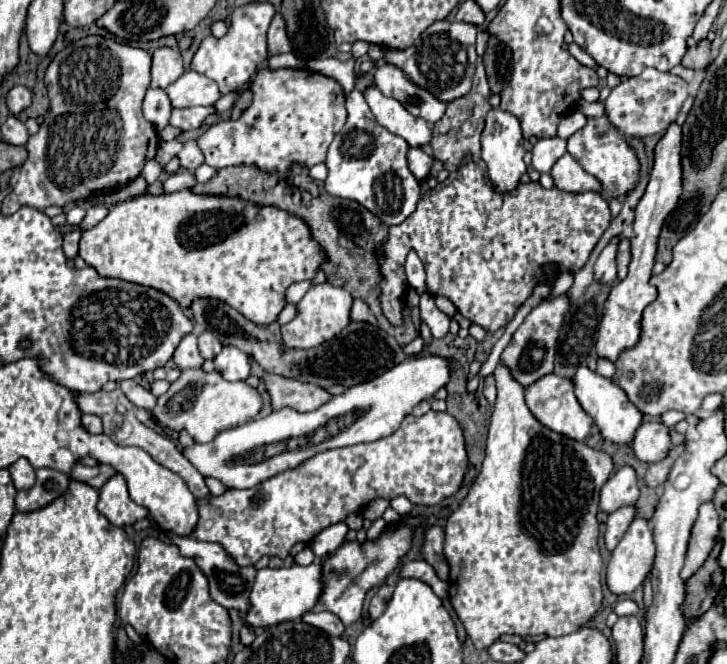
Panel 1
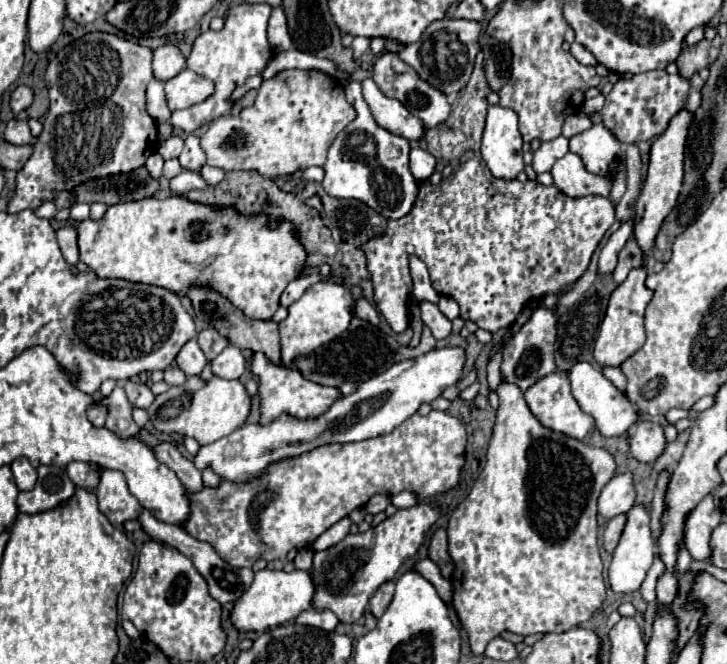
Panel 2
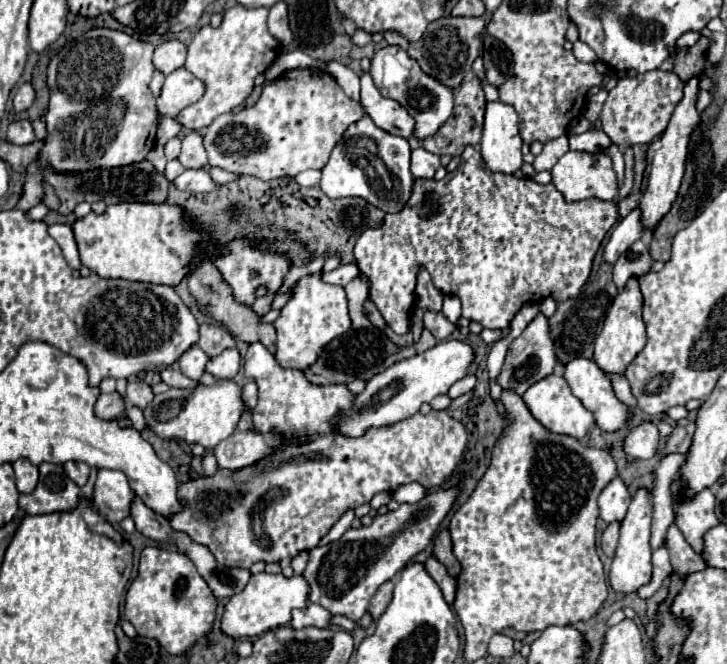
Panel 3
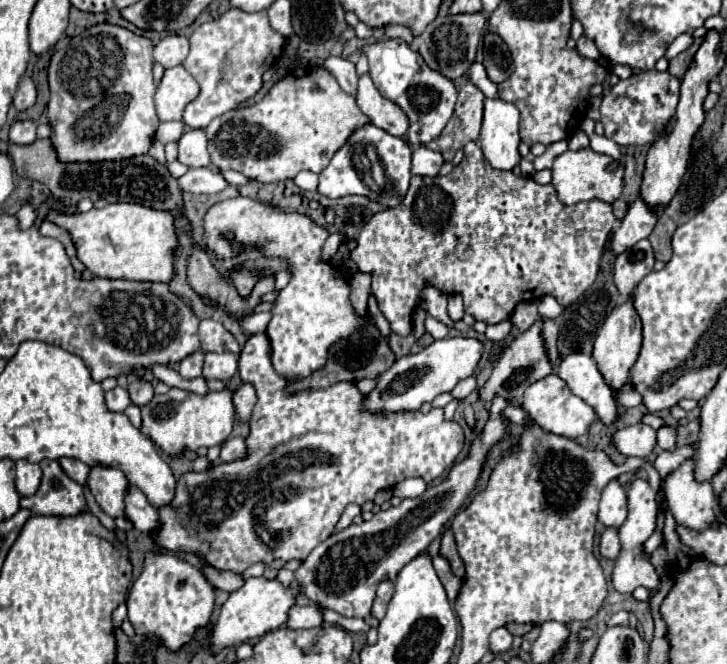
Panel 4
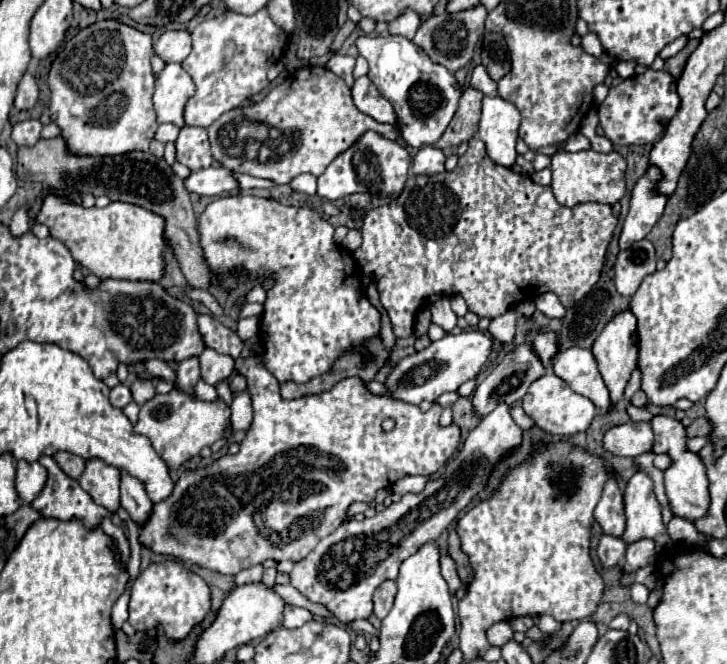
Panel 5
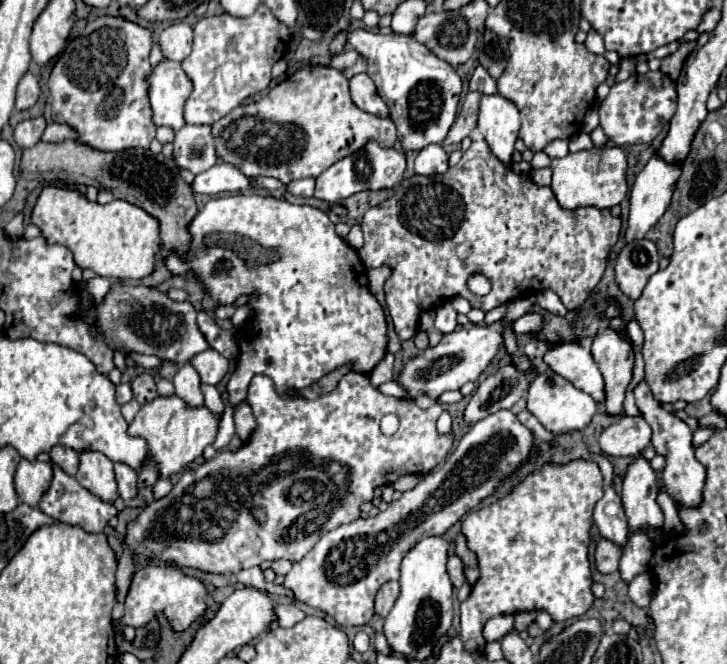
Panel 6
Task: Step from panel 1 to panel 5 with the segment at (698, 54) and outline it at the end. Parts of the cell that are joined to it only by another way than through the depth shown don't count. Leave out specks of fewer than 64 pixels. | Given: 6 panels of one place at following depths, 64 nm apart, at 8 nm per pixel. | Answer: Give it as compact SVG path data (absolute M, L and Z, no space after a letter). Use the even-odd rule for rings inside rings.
M699 39L688 40L688 44L686 44L686 46L676 54L676 56L672 56L672 58L668 58L668 60L664 62L664 70L666 70L668 74L672 74L675 79L678 79L683 72L687 59L698 47L699 43Z

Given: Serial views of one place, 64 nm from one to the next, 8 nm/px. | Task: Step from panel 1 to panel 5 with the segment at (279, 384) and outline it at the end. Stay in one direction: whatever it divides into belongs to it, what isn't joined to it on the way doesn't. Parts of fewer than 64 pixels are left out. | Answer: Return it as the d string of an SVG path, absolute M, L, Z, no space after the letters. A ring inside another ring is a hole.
M252 338L244 344L244 350L240 354L240 358L236 360L236 370L240 374L246 376L248 380L248 392L252 398L252 406L254 406L254 422L252 422L252 430L246 432L244 442L240 444L240 452L238 454L224 454L218 460L214 460L212 464L204 466L204 468L196 468L196 470L184 470L182 476L178 478L174 492L168 496L168 500L162 500L158 504L154 504L148 520L144 524L138 524L138 542L146 548L150 548L156 554L162 556L170 556L170 558L178 558L182 562L188 564L196 564L200 568L208 568L220 574L238 574L244 568L250 568L254 564L262 564L264 560L292 560L292 562L300 562L302 558L306 558L306 554L328 534L332 534L340 524L346 522L346 512L354 502L372 502L376 496L376 490L392 486L398 478L406 476L406 474L422 474L422 476L430 476L436 470L440 470L446 460L454 454L454 450L458 448L460 442L460 430L452 424L448 428L440 428L438 420L442 414L442 406L440 404L432 404L432 408L428 412L422 412L418 406L414 404L404 404L402 400L392 400L390 396L380 396L380 394L372 394L366 384L358 378L344 378L340 380L332 390L316 394L316 396L304 396L304 398L296 398L296 400L284 400L280 396L280 386L276 382L276 378L262 366L260 362L260 338ZM384 418L394 418L396 420L396 428L392 432L384 432L382 430L382 420Z

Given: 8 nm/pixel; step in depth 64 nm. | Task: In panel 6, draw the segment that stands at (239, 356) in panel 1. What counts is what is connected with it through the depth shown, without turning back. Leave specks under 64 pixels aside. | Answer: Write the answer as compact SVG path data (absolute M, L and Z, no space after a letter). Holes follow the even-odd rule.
M212 348L196 354L196 356L190 360L190 364L192 364L192 366L196 368L196 372L200 374L202 384L218 384L218 382L226 376L226 372L228 372L228 368L230 368L228 360L226 360L222 354L218 354L216 350L212 350Z

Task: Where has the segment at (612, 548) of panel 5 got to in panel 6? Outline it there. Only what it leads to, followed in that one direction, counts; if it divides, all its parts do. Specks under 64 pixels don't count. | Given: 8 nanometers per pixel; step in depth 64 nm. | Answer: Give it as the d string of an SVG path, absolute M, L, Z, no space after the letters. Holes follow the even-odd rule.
M600 540L596 546L596 554L594 554L594 564L596 570L602 574L612 574L618 570L618 562L620 562L620 548L616 544L612 544L610 540Z

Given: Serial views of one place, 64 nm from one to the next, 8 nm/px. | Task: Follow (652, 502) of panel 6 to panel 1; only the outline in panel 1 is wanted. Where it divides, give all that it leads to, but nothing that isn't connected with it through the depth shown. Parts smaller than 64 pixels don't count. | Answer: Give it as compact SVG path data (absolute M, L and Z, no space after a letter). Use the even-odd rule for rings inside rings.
M636 516L628 526L628 532L614 548L606 570L606 584L612 594L632 594L652 570L654 564L654 540L652 528L646 518Z

